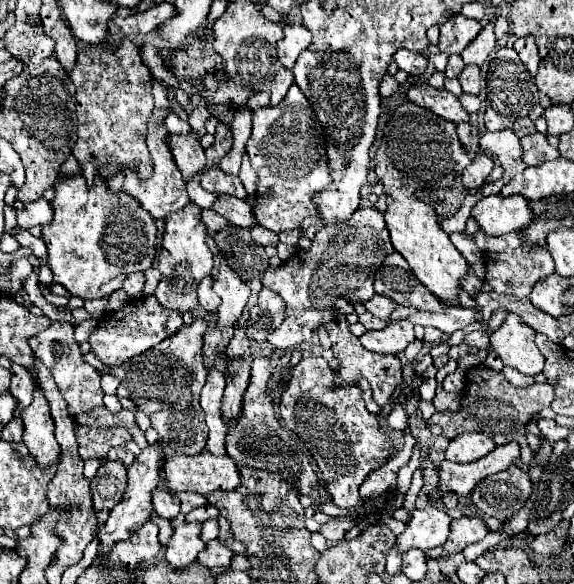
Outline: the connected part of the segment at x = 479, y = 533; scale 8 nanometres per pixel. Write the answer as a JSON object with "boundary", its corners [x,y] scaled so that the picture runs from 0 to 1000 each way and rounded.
{"boundary":[[[798,885],[784,896],[784,916],[780,926],[770,937],[753,940],[749,947],[742,947],[746,957],[763,957],[774,950],[787,950],[787,947],[801,947],[808,937],[815,937],[819,930],[836,926],[840,920],[850,916],[850,902],[840,889],[826,889],[826,885]]]}

